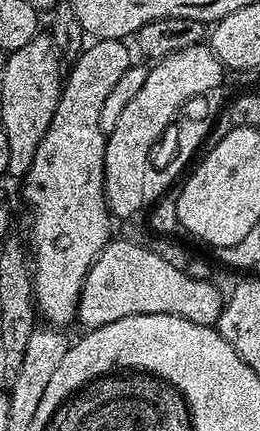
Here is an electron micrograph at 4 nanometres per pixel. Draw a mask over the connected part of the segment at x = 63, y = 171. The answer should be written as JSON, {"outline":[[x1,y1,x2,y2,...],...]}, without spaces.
{"outline":[[99,38,91,41,69,67,64,78,62,94,58,97,52,124,40,140,36,154,32,156,32,166,26,177,21,179,22,198,30,209,30,240,32,251,33,305,47,323,55,328,66,328,75,321,78,301,86,273,97,260,98,253,111,241,110,222,112,215,107,206,104,152,106,151,107,131,100,128,100,108,112,88,116,88,120,76,128,72,132,65,131,47,121,38]]}

